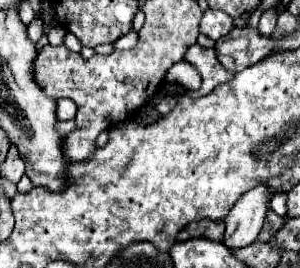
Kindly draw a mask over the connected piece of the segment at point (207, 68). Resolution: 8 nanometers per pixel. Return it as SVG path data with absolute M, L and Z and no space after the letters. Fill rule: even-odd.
M191 45L187 51L185 51L185 57L183 57L187 63L191 63L203 77L203 83L197 91L192 91L191 94L186 92L179 93L179 95L172 95L176 100L183 96L189 96L191 98L198 98L201 95L207 95L209 91L213 91L217 85L225 83L227 79L231 79L233 75L227 73L223 69L223 65L215 59L215 49L205 49L201 45Z

